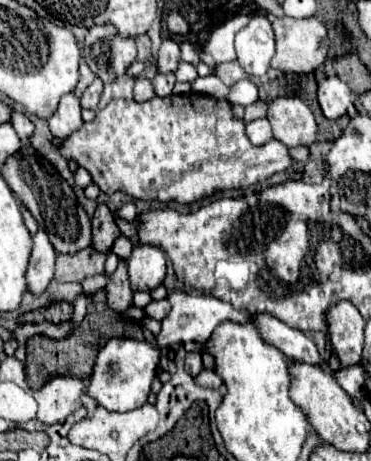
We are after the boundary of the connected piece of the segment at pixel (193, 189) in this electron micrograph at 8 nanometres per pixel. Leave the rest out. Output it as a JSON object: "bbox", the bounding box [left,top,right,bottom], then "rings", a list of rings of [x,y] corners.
{"bbox":[59,93,293,205],"rings":[[[199,93],[153,97],[143,103],[113,99],[105,109],[97,111],[91,123],[83,123],[79,131],[67,137],[59,151],[65,159],[75,159],[85,167],[91,173],[93,183],[107,195],[121,191],[131,199],[161,203],[177,201],[183,205],[193,205],[217,191],[247,189],[293,165],[289,147],[277,139],[263,147],[251,145],[245,133],[245,121],[233,115],[233,103],[229,99],[215,99]]]}

